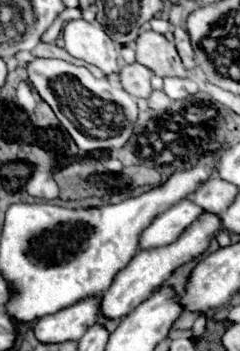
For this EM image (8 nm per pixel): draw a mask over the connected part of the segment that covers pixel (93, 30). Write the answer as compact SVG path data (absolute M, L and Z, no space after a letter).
M84 19L70 21L64 27L66 51L82 59L94 67L98 67L104 75L120 73L116 43L108 37L100 23L86 23Z

